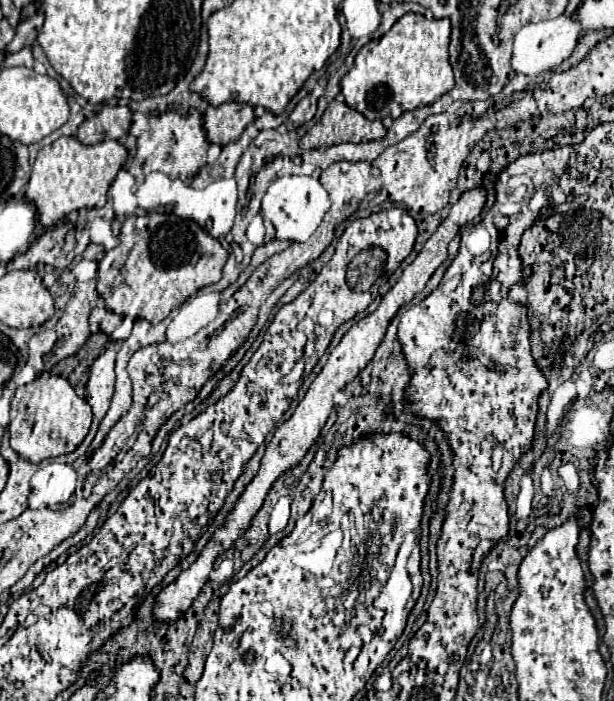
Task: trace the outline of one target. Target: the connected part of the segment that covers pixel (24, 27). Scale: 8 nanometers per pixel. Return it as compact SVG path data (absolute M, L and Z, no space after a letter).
M39 10L33 18L29 20L23 20L19 26L17 26L17 32L15 32L15 38L13 42L5 48L7 54L13 54L25 46L31 46L35 40L37 40L37 34L41 32L41 26L43 26L43 12Z

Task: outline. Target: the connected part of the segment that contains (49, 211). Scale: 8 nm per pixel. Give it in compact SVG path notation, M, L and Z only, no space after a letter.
M61 136L51 146L41 148L37 154L37 160L33 164L29 184L27 184L27 198L37 206L39 222L49 228L49 226L55 226L59 220L63 220L73 210L105 206L107 204L107 190L113 184L123 162L127 160L127 154L129 154L127 148L117 140L103 140L95 146L85 146L75 136Z

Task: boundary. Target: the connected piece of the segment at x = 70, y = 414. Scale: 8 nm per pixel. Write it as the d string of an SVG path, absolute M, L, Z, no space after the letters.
M49 372L37 376L33 382L19 386L11 400L11 448L29 462L43 462L45 458L55 458L71 454L87 436L93 420L91 406L85 398L77 396L73 386L63 376L51 376Z

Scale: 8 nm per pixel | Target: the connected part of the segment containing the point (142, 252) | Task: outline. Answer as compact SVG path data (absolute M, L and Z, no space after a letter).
M149 212L145 216L127 216L119 230L119 244L105 252L99 262L97 272L97 292L105 298L109 310L121 316L145 318L151 324L161 322L169 316L169 312L181 306L189 296L197 294L201 288L219 282L221 270L229 258L229 252L221 246L217 238L211 238L197 222L177 218L173 214Z

